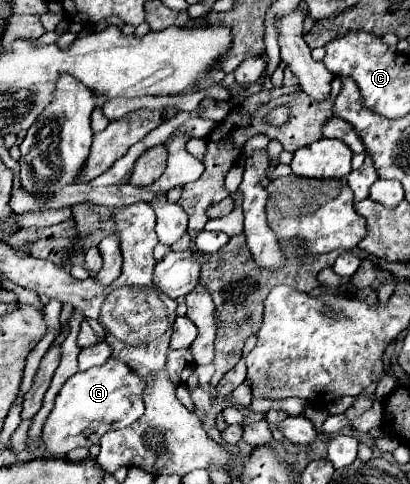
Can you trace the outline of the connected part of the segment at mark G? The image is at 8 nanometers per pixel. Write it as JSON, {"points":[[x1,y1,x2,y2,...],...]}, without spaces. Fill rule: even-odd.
{"points":[[109,357,103,365,75,373,59,391,55,407,45,421,43,443,47,451,67,455,75,447,91,447,93,443,99,443,99,439,109,431,129,427,145,411,143,391,145,379,115,357]]}

